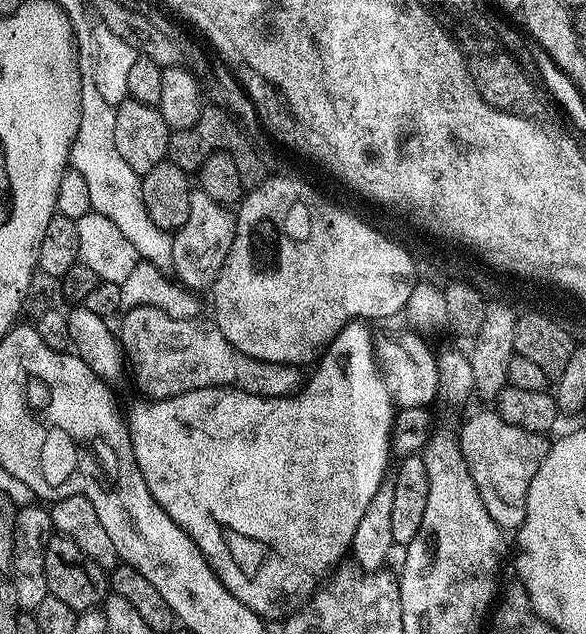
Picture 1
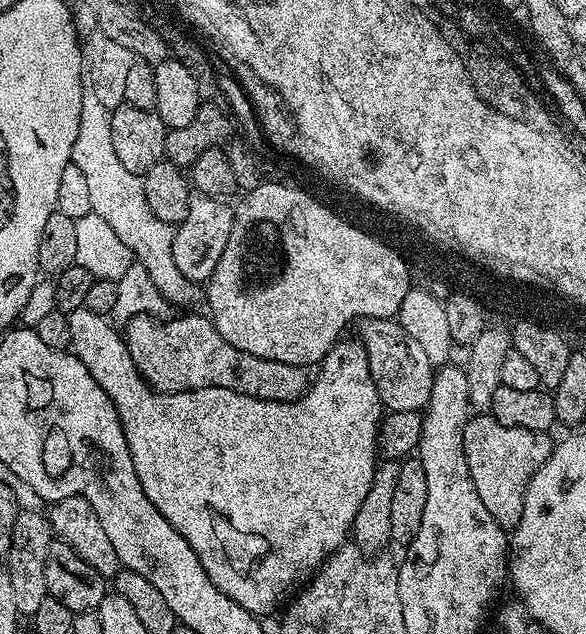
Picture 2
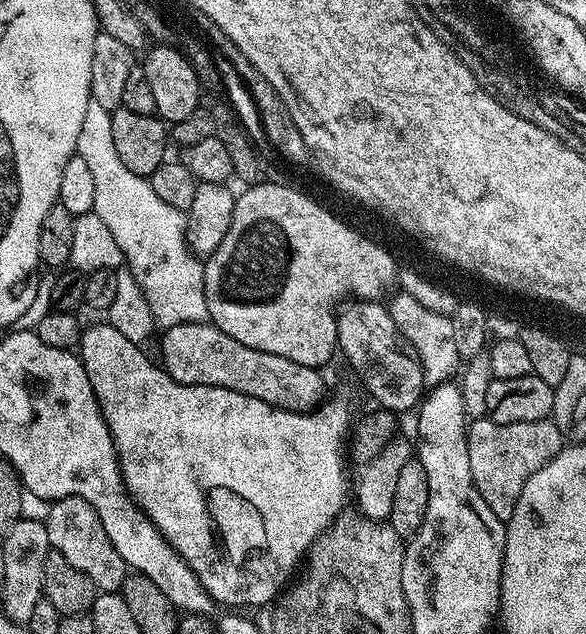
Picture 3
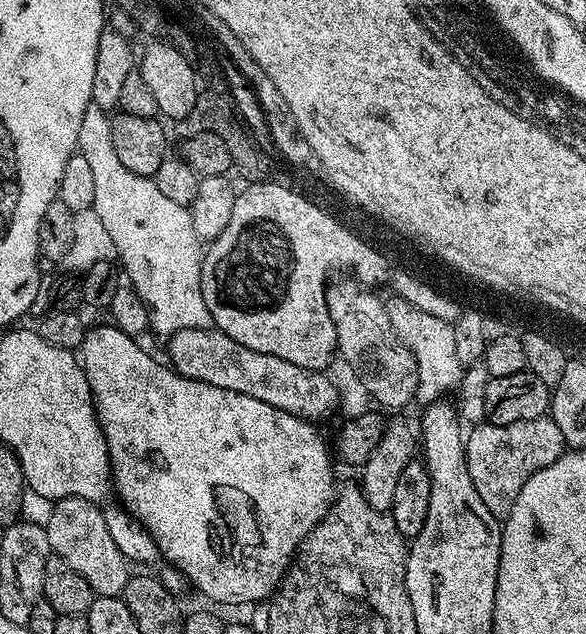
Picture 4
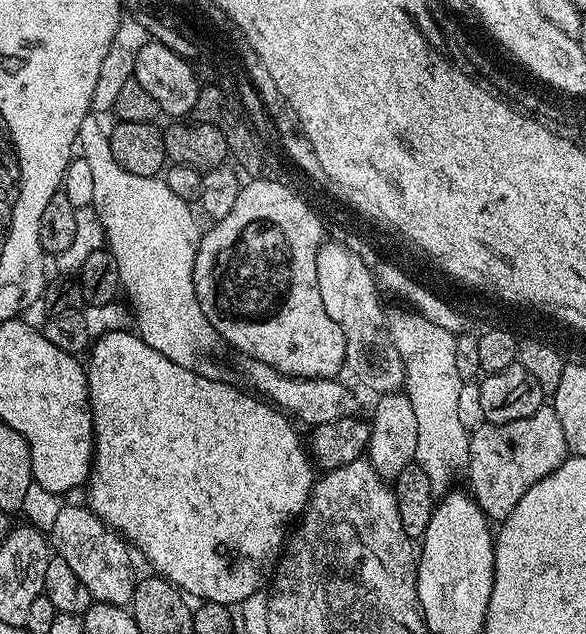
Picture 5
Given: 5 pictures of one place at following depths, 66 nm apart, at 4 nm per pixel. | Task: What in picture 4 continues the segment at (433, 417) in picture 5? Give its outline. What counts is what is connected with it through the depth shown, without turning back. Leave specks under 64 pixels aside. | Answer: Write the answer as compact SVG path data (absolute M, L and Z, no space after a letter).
M393 295L391 299L392 301L387 301L386 304L390 326L394 326L394 334L398 334L410 354L414 354L414 362L418 368L416 400L424 406L443 401L447 392L448 395L455 393L464 376L464 368L458 362L458 353L454 347L454 330L451 323L426 314L398 295Z

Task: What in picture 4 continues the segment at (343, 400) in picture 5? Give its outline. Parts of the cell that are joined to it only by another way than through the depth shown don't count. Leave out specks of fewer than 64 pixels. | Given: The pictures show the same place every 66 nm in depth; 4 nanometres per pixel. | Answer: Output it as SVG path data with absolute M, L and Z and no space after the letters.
M215 327L178 330L167 344L167 359L178 375L201 380L210 386L222 386L222 390L250 394L250 398L258 398L258 402L266 402L266 406L274 406L304 420L320 422L323 416L335 410L340 400L335 382L324 376L328 374L323 371L294 366L294 362L286 362L286 358L250 350Z

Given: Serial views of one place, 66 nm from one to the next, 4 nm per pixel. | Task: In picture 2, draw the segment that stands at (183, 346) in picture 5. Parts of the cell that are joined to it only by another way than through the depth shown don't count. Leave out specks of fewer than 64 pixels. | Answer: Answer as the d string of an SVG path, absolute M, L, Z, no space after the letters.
M85 90L82 94L82 110L78 118L78 138L72 147L71 163L76 164L78 170L82 170L82 174L86 177L86 183L89 184L92 212L98 214L98 218L106 221L114 230L114 234L118 234L118 238L122 238L122 242L126 242L126 246L132 251L135 263L140 264L148 271L148 277L154 282L154 286L158 286L161 297L167 303L168 300L172 304L196 304L199 300L201 303L201 289L199 292L196 289L199 287L193 280L186 278L182 274L182 270L178 270L178 266L174 264L174 250L172 249L173 225L162 222L162 218L158 218L154 214L154 210L150 210L150 202L146 202L143 179L130 174L130 170L126 170L126 166L122 166L122 162L114 150L114 141L110 139L111 117L111 111L106 106L102 106L102 102L97 95L90 90Z

